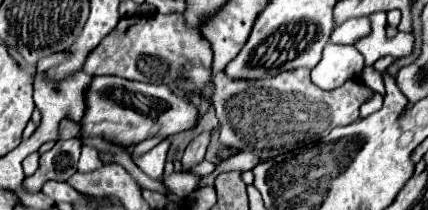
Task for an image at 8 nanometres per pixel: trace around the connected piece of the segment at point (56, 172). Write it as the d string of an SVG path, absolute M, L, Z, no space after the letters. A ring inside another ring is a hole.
M78 138L66 140L66 142L56 142L56 146L52 150L48 150L40 156L40 168L34 176L26 178L24 188L28 192L40 192L42 184L48 180L66 182L76 172L80 146L82 146L82 142Z

